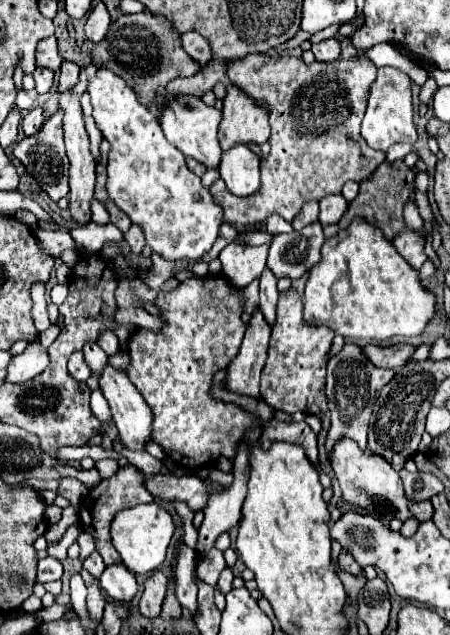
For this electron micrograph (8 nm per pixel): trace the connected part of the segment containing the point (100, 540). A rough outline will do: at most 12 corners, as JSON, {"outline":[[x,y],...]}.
{"outline":[[134,465],[90,491],[80,517],[106,565],[122,561],[110,539],[118,511],[150,503]]}

